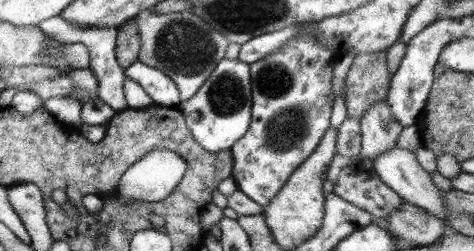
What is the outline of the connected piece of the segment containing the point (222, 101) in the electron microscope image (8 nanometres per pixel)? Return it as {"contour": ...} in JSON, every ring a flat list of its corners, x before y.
{"contour":[[225,59,217,62,209,77,187,100,177,106,182,113,185,126,191,130,193,140,208,153,227,150,233,146,249,127,251,92,249,64,239,59]]}

